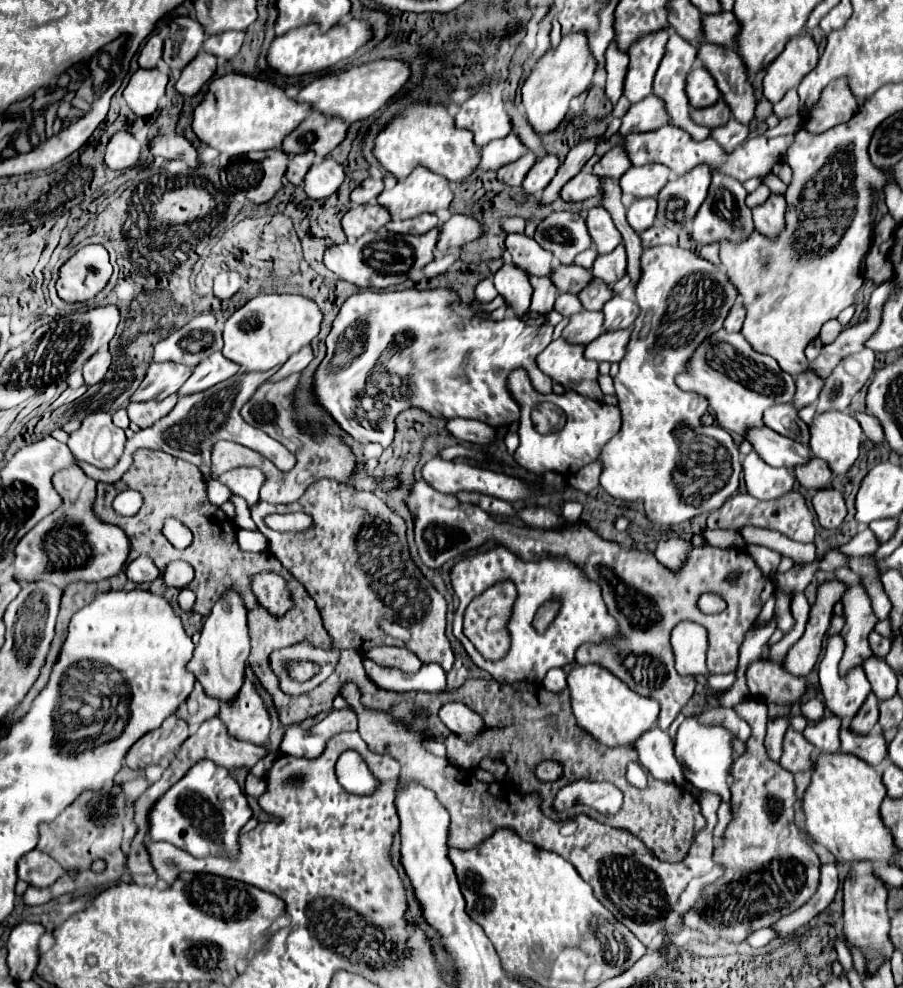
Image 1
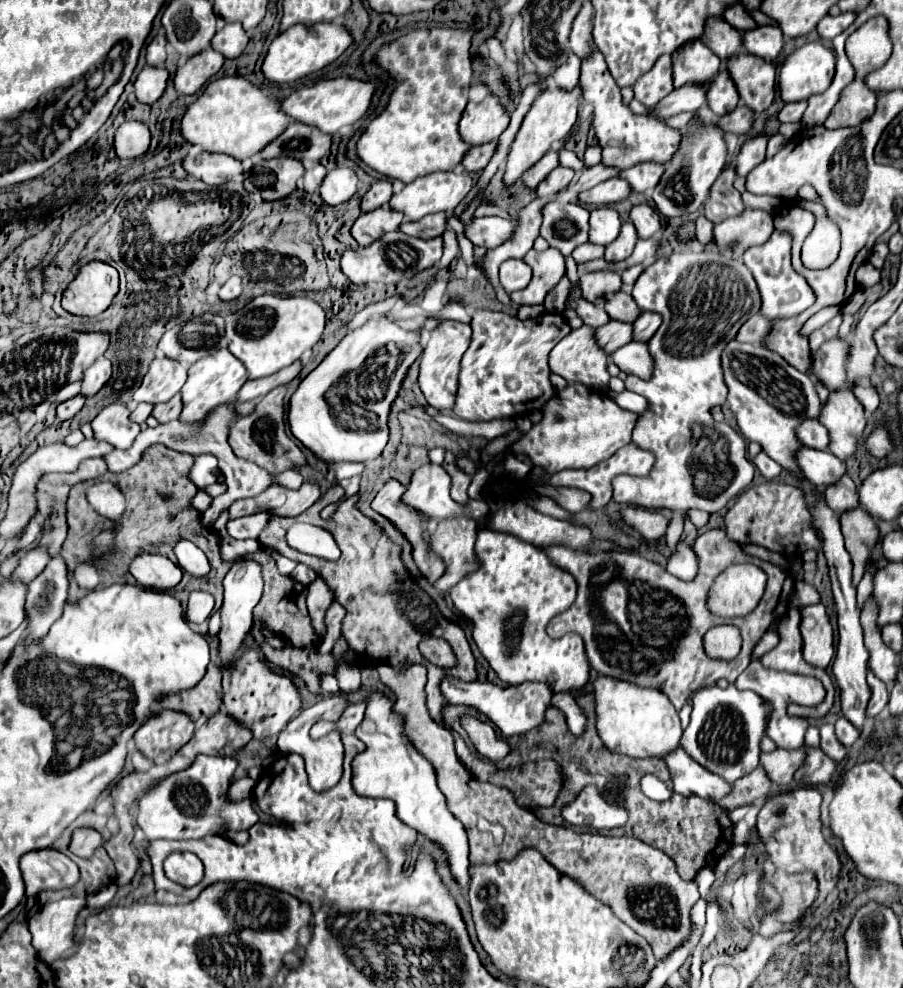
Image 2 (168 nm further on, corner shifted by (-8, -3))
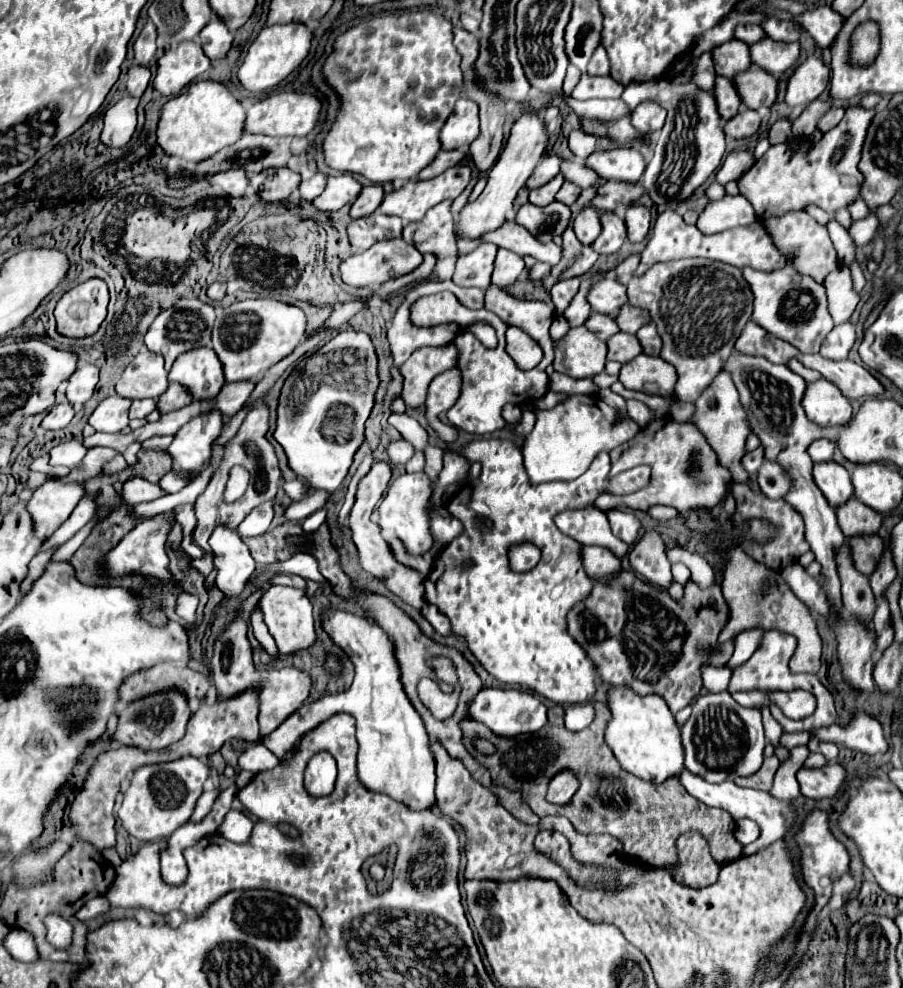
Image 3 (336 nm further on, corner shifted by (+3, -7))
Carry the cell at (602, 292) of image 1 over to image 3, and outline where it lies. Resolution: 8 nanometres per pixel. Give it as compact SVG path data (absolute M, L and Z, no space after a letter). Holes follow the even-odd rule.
M625 304L617 316L615 316L617 324L619 324L619 330L627 332L627 334L635 334L641 326L649 324L651 322L651 316L643 310L643 308L635 308L635 306L629 306Z

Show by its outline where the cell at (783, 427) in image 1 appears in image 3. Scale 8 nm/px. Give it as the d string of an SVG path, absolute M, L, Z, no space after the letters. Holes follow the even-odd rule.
M819 438L819 440L815 440L815 442L809 444L807 452L809 452L809 456L811 456L813 462L827 462L833 456L833 448L835 448L835 444L831 440Z

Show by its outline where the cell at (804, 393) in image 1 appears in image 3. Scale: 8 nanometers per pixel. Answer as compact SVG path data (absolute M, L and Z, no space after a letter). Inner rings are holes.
M843 322L827 334L827 340L823 340L823 348L819 350L819 354L827 360L845 360L853 344L855 344L855 326L851 322Z

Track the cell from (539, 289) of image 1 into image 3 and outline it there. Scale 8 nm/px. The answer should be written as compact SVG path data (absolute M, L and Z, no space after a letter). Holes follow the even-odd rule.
M445 200L431 208L423 220L405 224L403 240L413 244L421 254L435 254L437 258L459 256L449 206L451 202Z

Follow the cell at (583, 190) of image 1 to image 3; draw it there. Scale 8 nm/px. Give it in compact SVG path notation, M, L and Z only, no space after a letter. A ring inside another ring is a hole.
M605 182L603 186L599 186L595 198L591 200L591 204L599 210L617 210L619 206L627 206L633 204L639 196L641 196L641 188L639 184L627 184L627 182Z

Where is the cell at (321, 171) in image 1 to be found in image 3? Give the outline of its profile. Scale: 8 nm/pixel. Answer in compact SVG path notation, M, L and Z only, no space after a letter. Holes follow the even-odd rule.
M351 174L327 178L327 186L325 186L323 194L319 194L313 200L313 206L319 210L329 210L329 212L339 210L345 204L355 202L359 192L361 192L361 184Z

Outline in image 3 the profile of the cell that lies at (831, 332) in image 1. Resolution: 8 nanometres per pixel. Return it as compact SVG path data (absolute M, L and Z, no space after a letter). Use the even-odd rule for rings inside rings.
M789 266L779 268L779 272L759 272L753 268L743 268L741 272L755 296L753 316L751 316L753 322L757 322L767 332L779 336L781 340L795 344L799 352L817 354L821 340L833 328L833 320L827 310L825 288L815 284L813 278L801 276L797 270L791 270Z

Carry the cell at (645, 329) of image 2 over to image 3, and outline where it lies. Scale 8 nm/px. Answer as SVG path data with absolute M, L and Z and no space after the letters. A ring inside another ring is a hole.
M645 324L643 328L639 328L639 332L635 334L639 344L643 344L643 354L647 356L657 356L659 348L661 348L661 340L655 332L655 324Z

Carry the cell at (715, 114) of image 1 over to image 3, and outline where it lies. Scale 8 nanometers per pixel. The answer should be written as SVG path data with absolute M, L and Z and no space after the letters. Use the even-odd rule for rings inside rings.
M741 108L737 112L737 116L733 116L731 120L725 122L723 132L729 138L749 138L749 136L753 136L757 132L759 124L761 124L761 118L759 118L759 114L755 110Z

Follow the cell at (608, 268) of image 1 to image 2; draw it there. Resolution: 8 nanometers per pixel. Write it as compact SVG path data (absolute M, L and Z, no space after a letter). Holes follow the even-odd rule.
M624 222L622 224L622 230L618 234L618 238L606 246L606 252L604 252L604 258L608 262L620 262L620 260L626 260L632 250L634 250L634 244L638 240L638 234L636 234L636 228L632 222Z

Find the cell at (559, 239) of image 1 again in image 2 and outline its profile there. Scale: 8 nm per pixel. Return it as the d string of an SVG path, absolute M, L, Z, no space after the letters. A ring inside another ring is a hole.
M552 200L542 208L540 236L558 248L564 256L572 254L578 244L588 240L588 210L580 204L562 204ZM566 240L566 242L564 242Z

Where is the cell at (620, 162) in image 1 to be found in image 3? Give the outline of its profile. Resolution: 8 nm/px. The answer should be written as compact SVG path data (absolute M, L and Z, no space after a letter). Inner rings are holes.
M565 182L563 186L561 186L561 190L557 192L557 200L559 202L563 202L563 204L567 204L567 206L571 206L575 200L577 200L577 196L581 194L581 188L577 186L577 184L573 184L573 182Z

